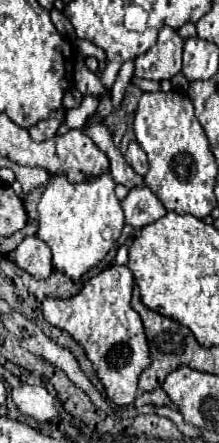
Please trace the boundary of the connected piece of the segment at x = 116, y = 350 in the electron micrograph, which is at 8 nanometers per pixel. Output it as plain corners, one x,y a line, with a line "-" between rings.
110,265
92,277
82,291
72,299
44,299
44,319
66,329
72,339
84,349
102,379
108,397
116,405
130,405
138,395
140,373
150,365
148,341
140,315
130,307
134,275
126,265

